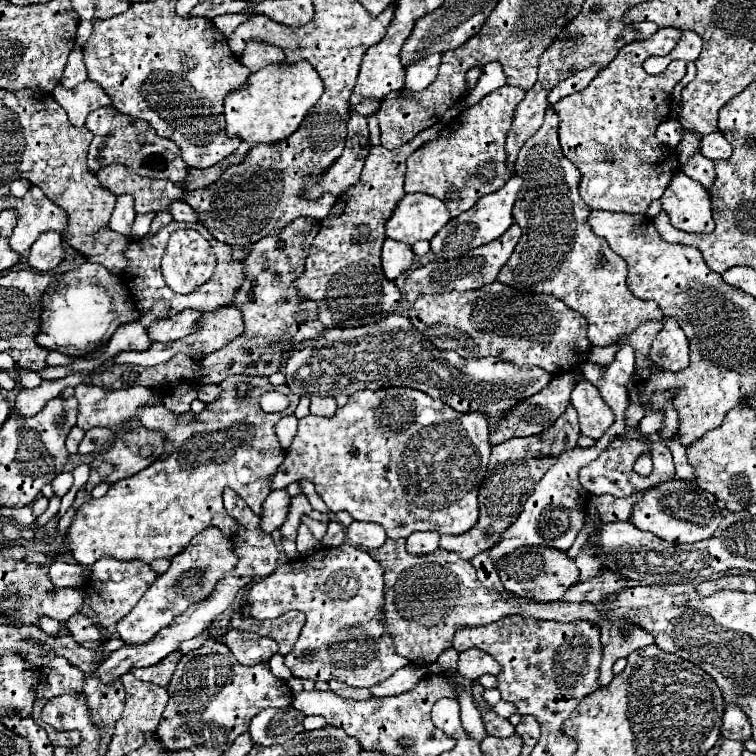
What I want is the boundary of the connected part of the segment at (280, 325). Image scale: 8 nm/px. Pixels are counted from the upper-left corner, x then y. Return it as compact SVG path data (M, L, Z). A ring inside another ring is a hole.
M300 217L284 227L282 233L264 237L250 247L250 255L244 259L246 279L234 299L234 307L242 311L246 327L244 335L238 337L240 373L268 377L278 371L298 343L316 339L324 331L324 325L318 321L316 301L300 297L294 285L296 277L304 273L308 249L318 231L320 221Z

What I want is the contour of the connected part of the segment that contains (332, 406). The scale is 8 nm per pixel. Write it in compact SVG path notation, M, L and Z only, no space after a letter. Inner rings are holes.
M316 397L310 403L310 413L312 415L322 415L322 417L332 417L336 413L338 405L334 397Z

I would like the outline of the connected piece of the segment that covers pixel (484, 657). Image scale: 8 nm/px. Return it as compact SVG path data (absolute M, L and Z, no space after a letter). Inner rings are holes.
M468 649L460 653L458 673L470 681L476 681L482 675L500 675L500 665L488 653Z

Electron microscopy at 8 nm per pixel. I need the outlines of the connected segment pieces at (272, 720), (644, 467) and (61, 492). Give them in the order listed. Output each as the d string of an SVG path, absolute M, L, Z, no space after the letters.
M292 707L286 709L267 708L256 715L250 723L250 737L254 745L270 747L278 743L286 743L294 735L302 733L302 713L296 713Z
M642 455L642 457L636 461L634 471L636 471L638 475L642 475L642 477L648 477L648 475L652 473L652 459L650 459L650 455Z
M60 473L60 475L56 475L56 479L50 485L52 485L52 489L54 489L54 493L58 497L64 497L68 493L68 489L72 487L72 473Z

